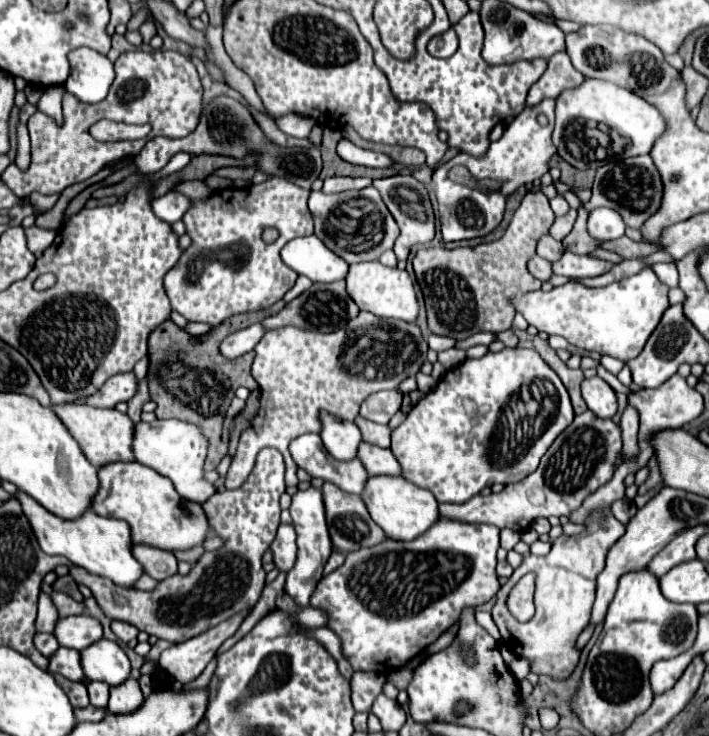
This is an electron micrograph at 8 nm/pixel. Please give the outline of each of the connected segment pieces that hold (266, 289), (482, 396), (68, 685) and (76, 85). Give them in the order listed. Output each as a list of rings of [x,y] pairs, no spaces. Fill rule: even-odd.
[[[272,177],[260,185],[250,185],[246,189],[222,189],[222,191],[214,191],[210,197],[192,199],[190,211],[186,211],[186,215],[182,217],[186,225],[186,233],[190,235],[192,243],[188,249],[182,251],[182,257],[168,271],[164,279],[164,287],[170,297],[172,309],[176,309],[188,321],[200,321],[216,327],[222,321],[226,321],[230,315],[260,311],[280,301],[286,295],[286,291],[292,289],[298,277],[294,269],[282,263],[280,249],[284,247],[286,241],[292,241],[294,237],[304,237],[314,233],[314,221],[306,205],[308,195],[310,191],[300,189],[288,179]],[[266,227],[276,227],[280,233],[280,237],[270,245],[262,241],[262,231]]]
[[[504,347],[504,349],[498,351],[498,353],[490,353],[490,351],[488,351],[488,353],[486,353],[484,357],[480,357],[480,359],[466,359],[462,365],[446,371],[444,377],[440,379],[438,387],[436,387],[434,391],[430,391],[426,397],[422,397],[422,399],[414,405],[414,409],[406,415],[404,423],[392,431],[392,447],[390,447],[390,449],[392,449],[396,461],[398,461],[400,467],[402,467],[402,477],[406,477],[408,481],[412,481],[414,485],[418,485],[418,487],[422,487],[422,489],[432,491],[438,503],[466,503],[468,499],[472,499],[474,495],[478,495],[484,487],[492,487],[494,483],[504,483],[504,485],[508,485],[508,483],[518,483],[518,481],[522,481],[526,475],[534,473],[534,471],[538,469],[538,463],[540,463],[542,455],[548,451],[548,447],[552,445],[552,441],[572,423],[572,419],[574,419],[574,411],[572,411],[572,405],[570,405],[570,395],[568,395],[566,387],[562,385],[560,377],[548,367],[548,363],[546,363],[534,349]],[[534,383],[542,383],[544,395],[546,395],[546,389],[544,389],[546,385],[544,385],[544,383],[548,383],[548,413],[528,413],[528,415],[524,415],[524,417],[520,417],[520,415],[514,417],[514,413],[512,413],[512,399],[514,399],[516,395],[520,395],[524,387],[530,387],[530,385],[534,385]]]
[[[62,675],[54,677],[56,683],[62,687],[62,691],[68,693],[68,699],[72,703],[72,707],[86,707],[88,705],[88,691],[86,691],[86,683],[72,683],[68,679],[62,679]]]
[[[78,47],[68,55],[70,75],[64,83],[66,91],[74,93],[84,103],[98,103],[106,97],[112,81],[114,81],[114,67],[106,55]]]

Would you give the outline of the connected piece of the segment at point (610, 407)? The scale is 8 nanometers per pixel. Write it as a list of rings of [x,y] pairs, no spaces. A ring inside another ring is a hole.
[[[600,377],[582,381],[582,397],[588,409],[598,417],[612,417],[618,409],[614,389]]]

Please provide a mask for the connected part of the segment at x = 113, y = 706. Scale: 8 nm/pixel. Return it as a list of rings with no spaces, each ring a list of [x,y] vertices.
[[[134,677],[126,679],[126,683],[120,683],[118,687],[110,687],[110,701],[108,701],[110,713],[132,713],[142,703],[144,703],[144,697]]]

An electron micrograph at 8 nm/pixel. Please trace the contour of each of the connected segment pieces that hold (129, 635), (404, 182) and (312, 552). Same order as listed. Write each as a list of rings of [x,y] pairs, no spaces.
[[[112,621],[112,631],[114,631],[114,635],[116,635],[118,639],[122,639],[124,643],[136,639],[136,635],[138,635],[138,629],[136,629],[136,627],[132,627],[130,623],[122,623],[122,621]]]
[[[394,175],[394,177],[388,177],[388,179],[376,179],[372,185],[380,191],[388,211],[392,213],[392,217],[396,219],[396,223],[400,227],[400,237],[396,239],[394,253],[398,257],[398,267],[404,269],[406,259],[410,255],[410,249],[414,245],[430,243],[436,235],[436,217],[434,217],[434,209],[432,209],[428,191],[426,191],[424,183],[420,183],[412,175]]]
[[[314,487],[306,491],[298,491],[292,497],[290,505],[290,515],[292,515],[292,525],[296,529],[296,545],[298,545],[298,559],[296,565],[288,571],[284,591],[298,603],[298,605],[308,605],[312,591],[316,589],[316,583],[322,579],[322,569],[332,553],[332,539],[328,535],[328,525],[324,517],[324,503],[322,503],[322,493]]]

